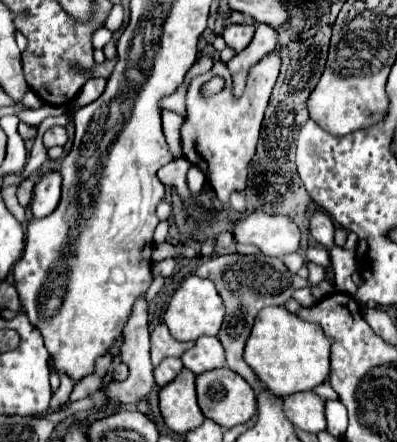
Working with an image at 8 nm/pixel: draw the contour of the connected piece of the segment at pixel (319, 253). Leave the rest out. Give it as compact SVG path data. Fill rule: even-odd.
M314 246L314 248L308 248L306 250L306 258L318 266L322 266L326 270L326 278L330 282L334 282L334 270L332 270L332 262L330 262L330 256L328 252L322 248L322 246Z

